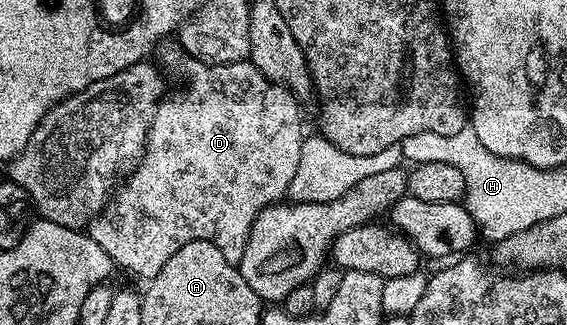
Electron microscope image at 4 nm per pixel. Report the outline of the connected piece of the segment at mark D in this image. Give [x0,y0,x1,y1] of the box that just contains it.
[88,44,304,279]

